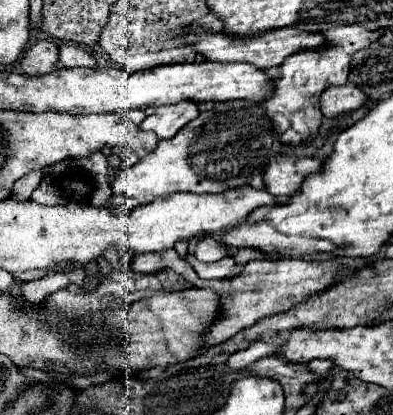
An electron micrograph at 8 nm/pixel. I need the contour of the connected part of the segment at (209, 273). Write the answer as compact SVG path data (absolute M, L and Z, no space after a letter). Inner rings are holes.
M188 253L186 261L192 265L192 269L196 271L196 275L200 279L224 279L236 267L236 263L234 263L232 257L224 257L224 259L216 261L216 263L202 263L194 255Z

